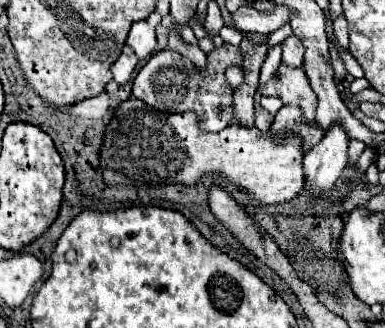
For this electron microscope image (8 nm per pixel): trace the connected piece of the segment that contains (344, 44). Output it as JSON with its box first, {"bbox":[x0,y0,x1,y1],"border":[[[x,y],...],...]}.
{"bbox":[335,16,349,50],"border":[[[339,16],[335,20],[335,38],[343,50],[349,50],[349,36],[347,36],[347,20]]]}

